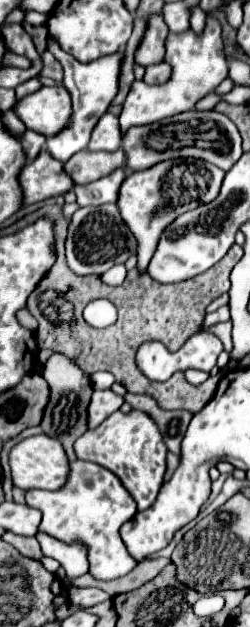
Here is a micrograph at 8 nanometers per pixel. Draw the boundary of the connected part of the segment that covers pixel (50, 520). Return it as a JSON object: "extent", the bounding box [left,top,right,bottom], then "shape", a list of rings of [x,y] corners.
{"extent":[26,460,136,580],"shape":[[[76,460],[70,464],[70,482],[62,490],[30,490],[26,492],[26,504],[42,512],[42,532],[62,542],[80,540],[88,546],[90,574],[96,580],[120,578],[136,566],[118,534],[120,526],[136,514],[136,502],[110,470],[92,462]]]}

